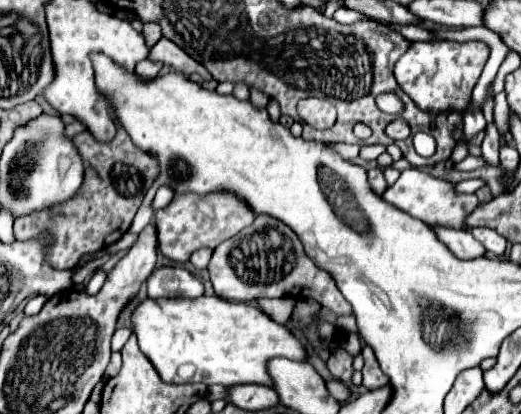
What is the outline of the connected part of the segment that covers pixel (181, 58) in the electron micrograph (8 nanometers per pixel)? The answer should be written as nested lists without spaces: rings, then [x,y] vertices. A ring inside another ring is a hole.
[[[164,37],[150,49],[148,59],[150,61],[158,61],[158,63],[162,63],[166,67],[172,67],[172,69],[178,67],[178,73],[184,73],[184,75],[198,73],[206,81],[212,79],[212,75],[198,61],[194,61],[184,49],[180,49],[178,45],[174,45],[170,39],[164,39]]]

